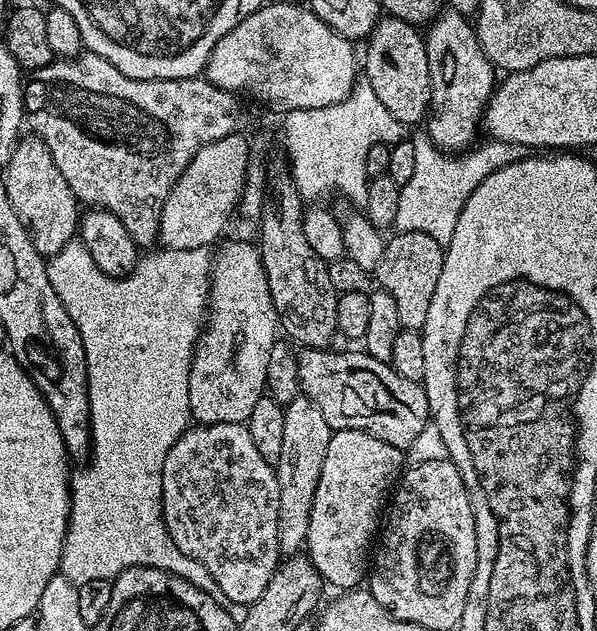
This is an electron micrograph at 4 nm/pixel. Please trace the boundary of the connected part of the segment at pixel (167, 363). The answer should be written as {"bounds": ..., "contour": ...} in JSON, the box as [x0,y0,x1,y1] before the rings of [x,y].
{"bounds":[46,238,227,604],"contour":[[[75,238],[63,244],[53,256],[49,257],[46,269],[48,270],[48,282],[52,282],[52,290],[56,290],[56,298],[64,302],[64,310],[68,310],[68,318],[76,322],[76,330],[80,330],[80,338],[84,342],[84,354],[86,355],[86,374],[88,376],[88,402],[92,414],[92,444],[87,468],[82,468],[70,477],[70,525],[66,527],[66,541],[62,547],[62,563],[60,565],[61,575],[76,585],[87,584],[93,580],[113,581],[124,570],[144,566],[145,568],[162,568],[165,572],[171,572],[192,582],[194,586],[200,586],[204,594],[211,596],[218,604],[227,603],[224,590],[220,590],[220,582],[199,560],[188,558],[166,529],[166,523],[162,517],[162,471],[164,470],[164,458],[168,458],[168,450],[172,450],[174,443],[182,436],[188,427],[188,405],[186,402],[186,391],[188,390],[188,378],[190,367],[194,357],[194,346],[198,343],[198,337],[204,327],[204,321],[208,316],[208,293],[210,291],[210,270],[212,267],[212,256],[207,249],[176,250],[175,248],[162,248],[158,252],[151,251],[151,256],[143,255],[138,265],[128,273],[127,276],[109,276],[92,262],[92,254],[86,249],[81,239]]]}

